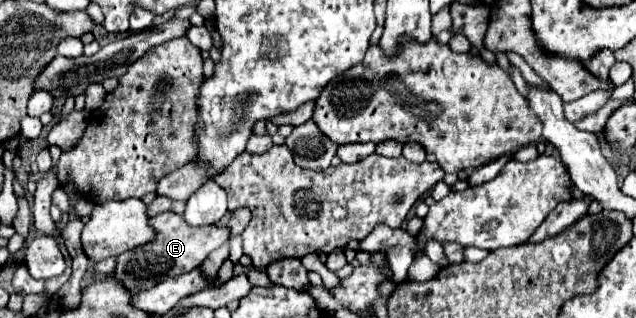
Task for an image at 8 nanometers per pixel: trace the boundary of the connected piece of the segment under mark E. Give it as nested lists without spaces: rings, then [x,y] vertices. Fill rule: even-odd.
[[[173,212],[157,214],[149,220],[153,230],[157,230],[153,242],[147,242],[145,246],[139,246],[135,250],[129,250],[125,254],[125,262],[121,262],[121,256],[117,258],[117,266],[113,272],[113,278],[121,282],[129,292],[141,292],[153,288],[161,278],[167,276],[179,276],[193,268],[197,268],[209,252],[219,248],[223,242],[229,240],[229,228],[217,228],[217,226],[189,226],[183,216]]]

